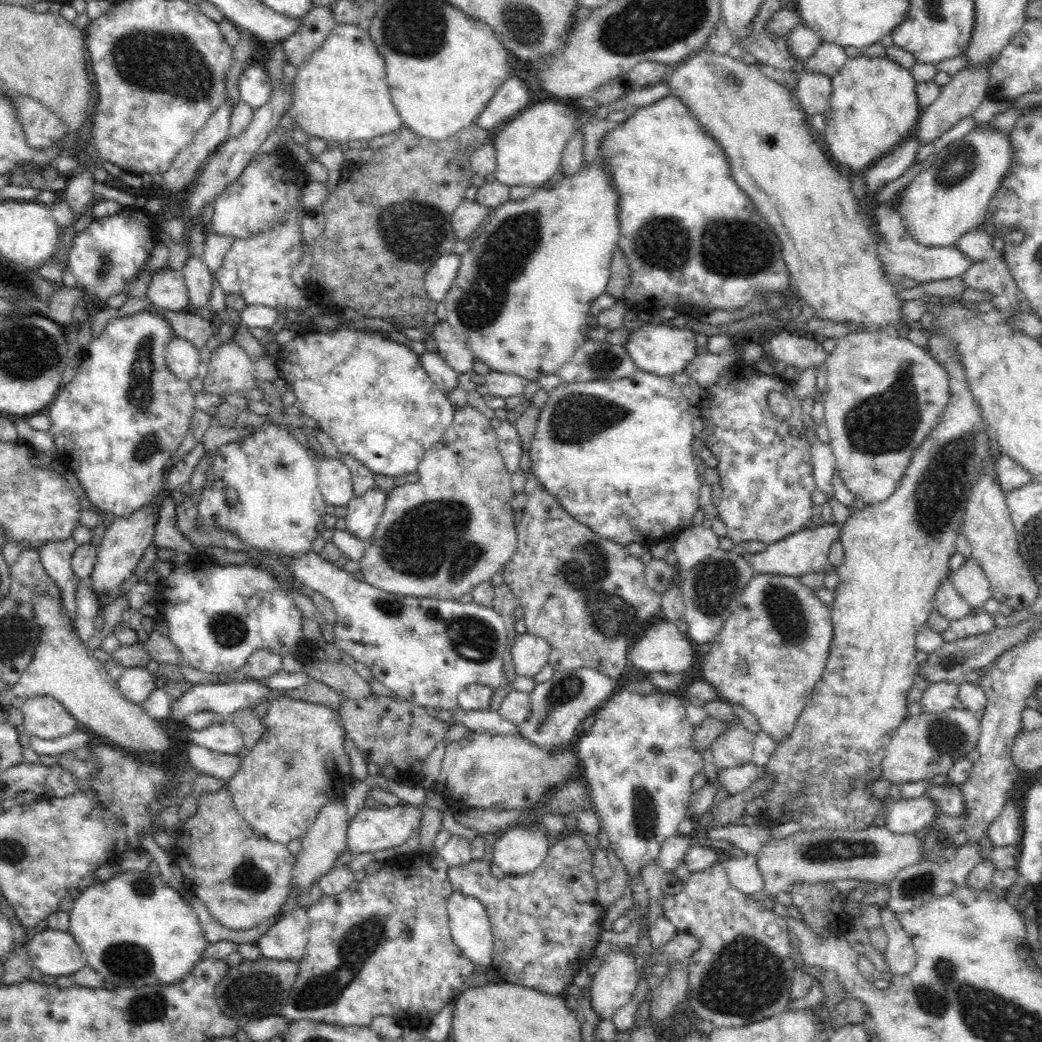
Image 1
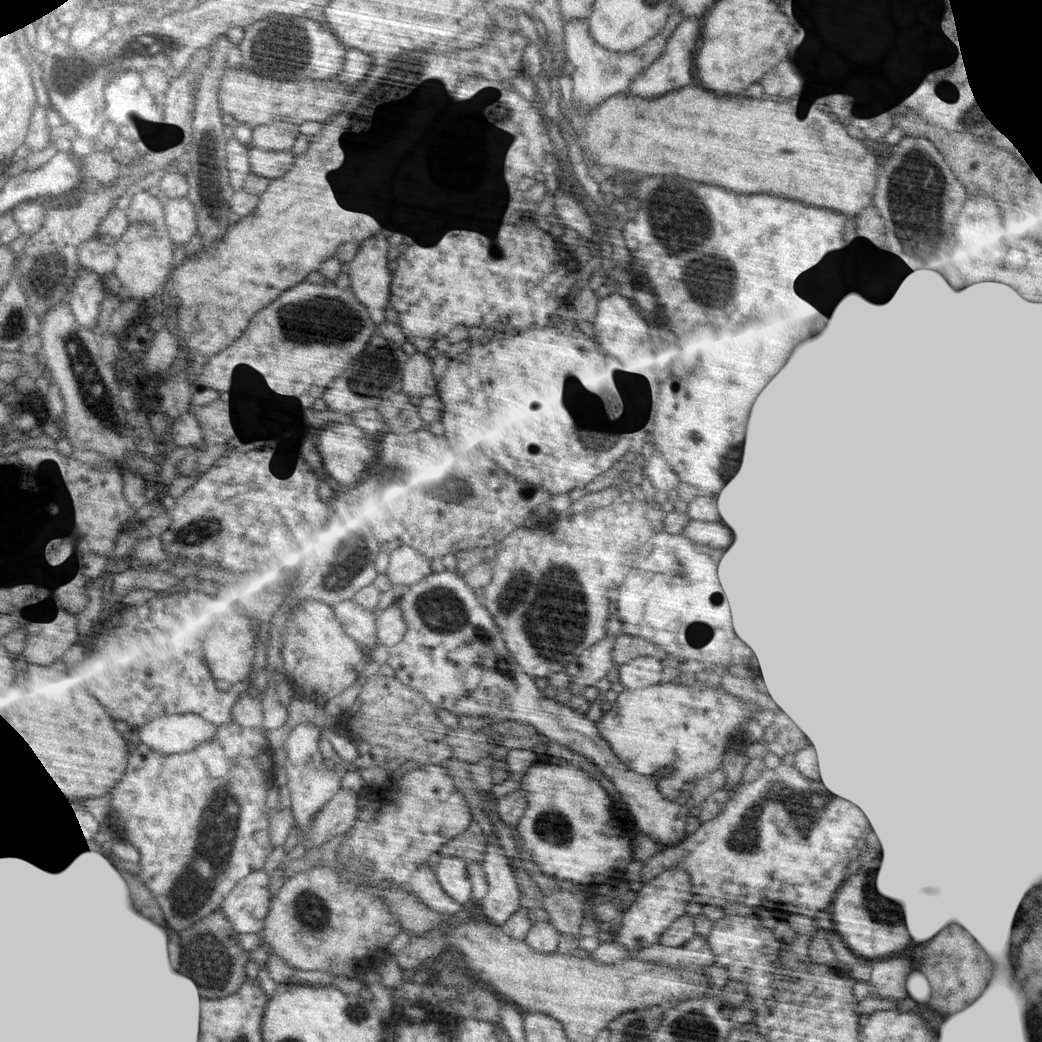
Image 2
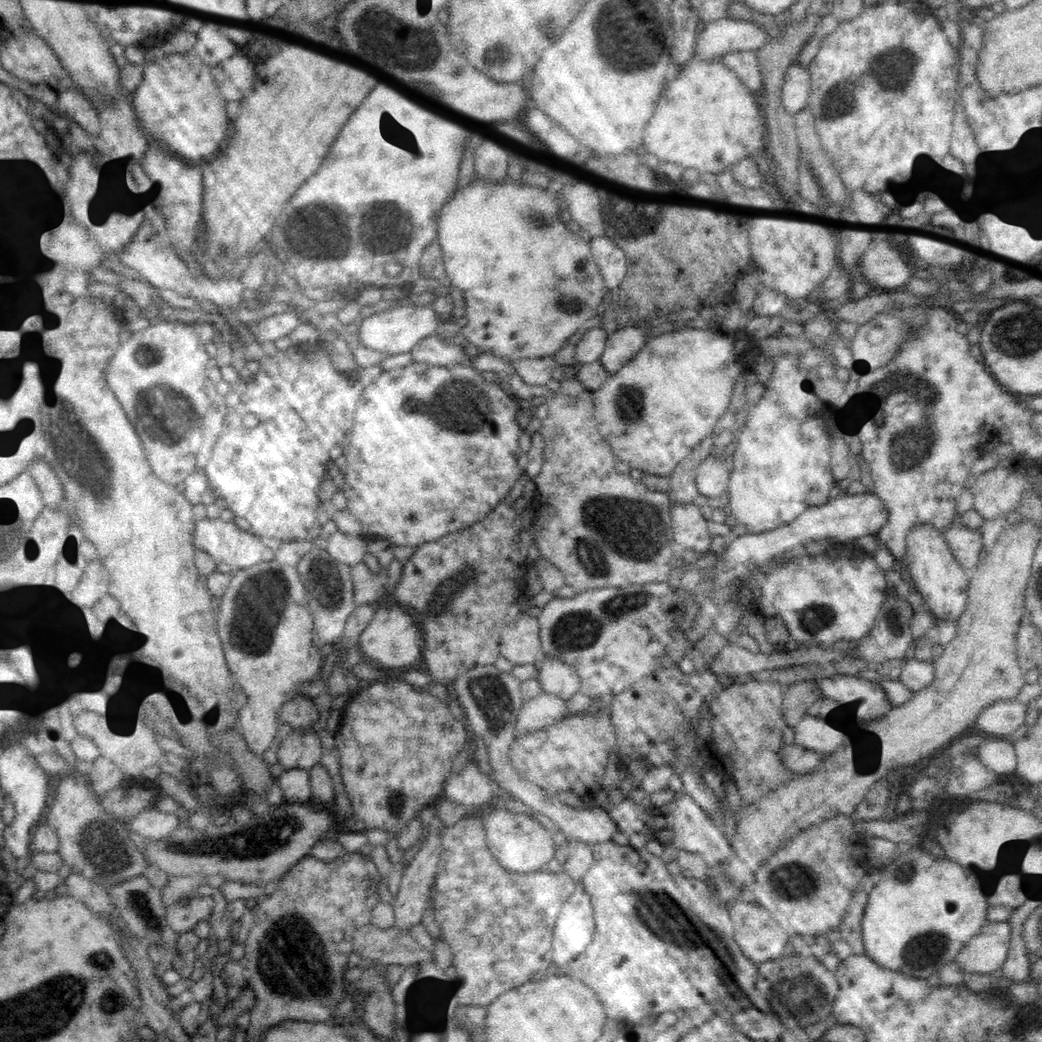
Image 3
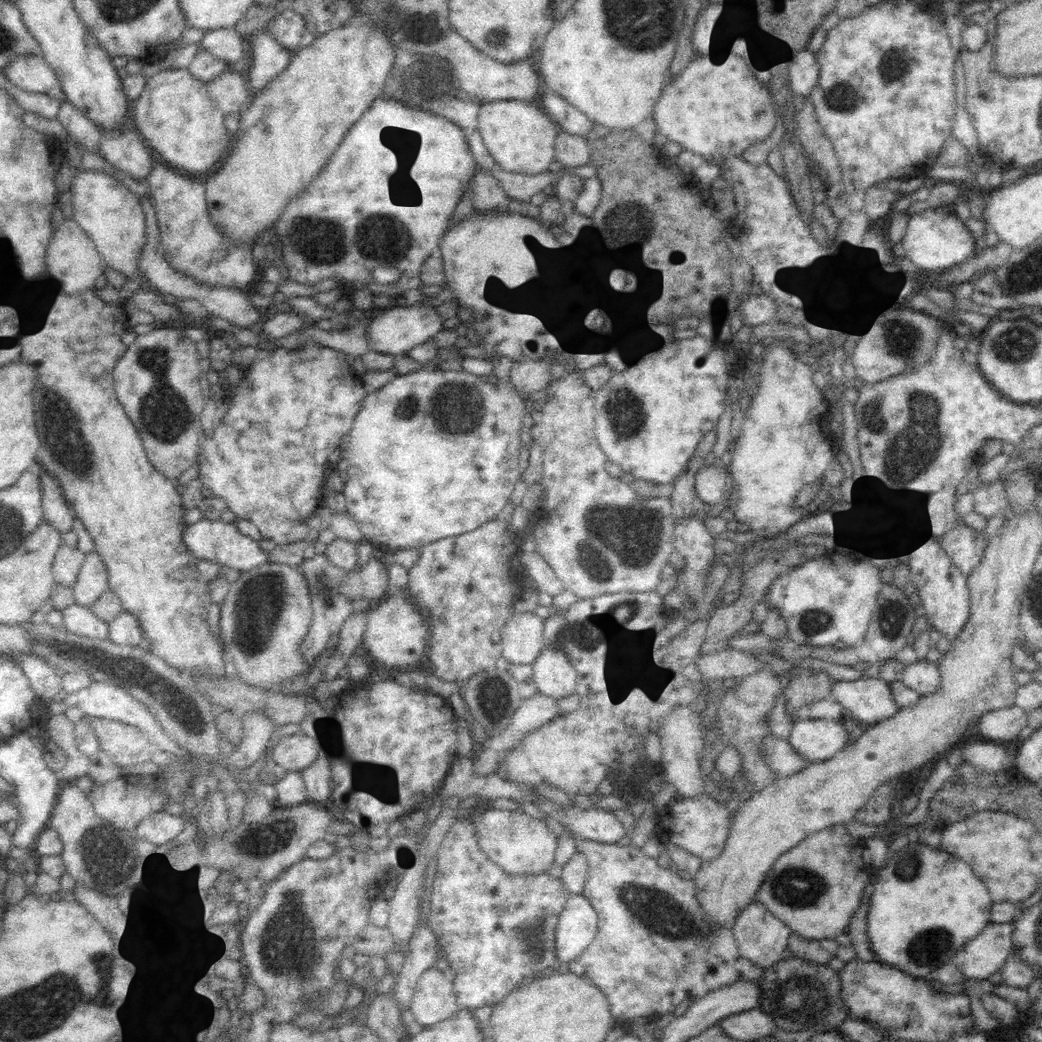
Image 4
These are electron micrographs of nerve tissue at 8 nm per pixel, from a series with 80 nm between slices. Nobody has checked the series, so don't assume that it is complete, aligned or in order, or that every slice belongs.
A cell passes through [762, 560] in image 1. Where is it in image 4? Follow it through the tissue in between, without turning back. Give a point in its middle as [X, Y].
[218, 541]

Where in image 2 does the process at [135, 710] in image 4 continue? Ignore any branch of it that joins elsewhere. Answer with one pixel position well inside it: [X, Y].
[180, 219]

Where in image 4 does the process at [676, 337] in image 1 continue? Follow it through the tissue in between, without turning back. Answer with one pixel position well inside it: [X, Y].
[395, 332]

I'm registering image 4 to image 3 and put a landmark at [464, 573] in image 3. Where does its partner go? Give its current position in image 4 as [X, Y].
[463, 576]

